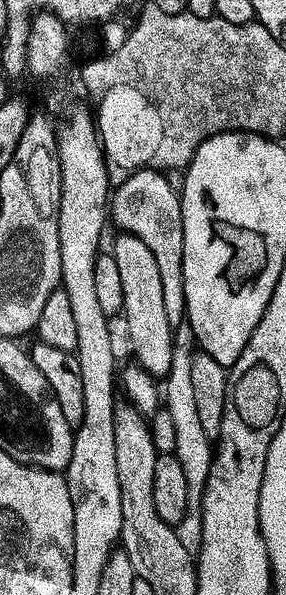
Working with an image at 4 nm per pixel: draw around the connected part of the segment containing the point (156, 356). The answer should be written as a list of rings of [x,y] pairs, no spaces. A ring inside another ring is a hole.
[[[131,234],[118,235],[111,248],[124,285],[124,315],[129,318],[129,336],[133,342],[136,361],[157,380],[166,379],[172,369],[174,348],[174,323],[165,307],[164,285],[161,268],[153,252],[141,240]]]

